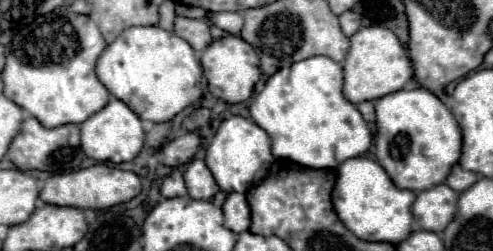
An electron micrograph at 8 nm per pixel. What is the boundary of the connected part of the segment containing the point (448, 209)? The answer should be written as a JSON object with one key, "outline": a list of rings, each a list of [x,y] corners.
{"outline":[[[438,184],[420,192],[412,204],[412,214],[422,230],[442,232],[456,214],[458,194],[446,186]]]}

